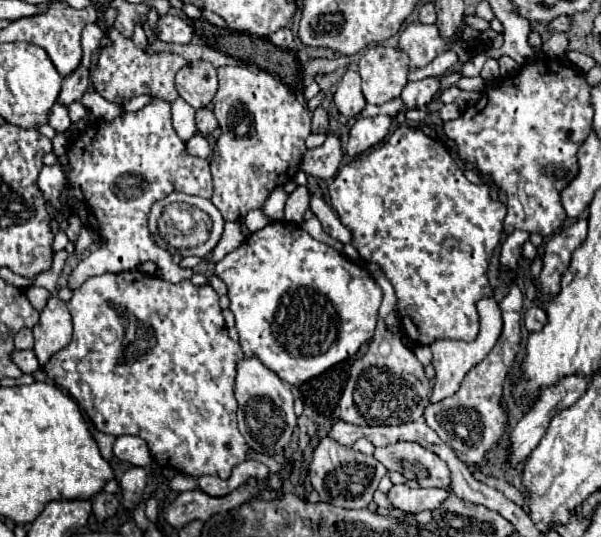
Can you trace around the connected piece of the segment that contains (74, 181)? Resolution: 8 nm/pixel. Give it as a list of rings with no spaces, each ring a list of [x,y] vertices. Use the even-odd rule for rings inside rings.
[[[154,97],[140,111],[90,125],[70,143],[66,159],[66,165],[56,161],[50,167],[42,167],[38,189],[52,209],[68,205],[84,227],[94,229],[104,239],[100,252],[91,252],[72,271],[68,279],[70,289],[76,289],[90,277],[132,271],[144,261],[154,261],[160,277],[168,283],[180,283],[194,275],[190,269],[174,265],[172,255],[166,249],[156,247],[146,227],[150,205],[172,191],[200,195],[204,199],[212,197],[208,161],[186,151],[186,143],[172,127],[170,103],[166,99]],[[62,197],[66,197],[66,201],[62,201]]]

